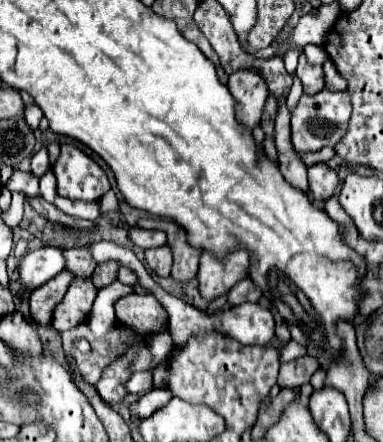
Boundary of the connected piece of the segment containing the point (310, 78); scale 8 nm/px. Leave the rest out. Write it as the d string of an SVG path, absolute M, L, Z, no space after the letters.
M299 54L299 66L297 66L295 74L297 74L299 80L303 82L305 94L317 94L317 92L321 92L323 86L325 86L323 66L311 66L311 64L307 62L305 54Z

